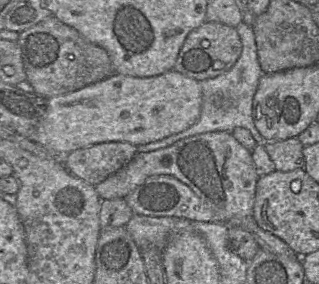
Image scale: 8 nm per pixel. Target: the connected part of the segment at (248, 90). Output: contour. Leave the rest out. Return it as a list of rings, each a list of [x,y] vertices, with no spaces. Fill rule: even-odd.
[[[242,21],[236,27],[241,41],[242,53],[235,65],[225,74],[200,82],[202,92],[201,113],[198,120],[186,130],[162,140],[136,146],[138,152],[155,151],[173,145],[179,140],[207,132],[232,132],[237,127],[246,128],[258,145],[265,146],[268,141],[258,132],[252,117],[252,104],[263,70],[260,67],[253,28]]]

